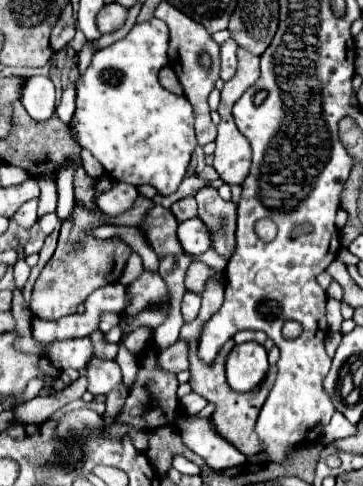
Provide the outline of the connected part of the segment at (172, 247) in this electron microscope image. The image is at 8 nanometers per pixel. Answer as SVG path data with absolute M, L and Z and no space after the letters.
M154 206L150 216L146 216L146 224L140 226L150 240L150 246L156 250L160 258L164 256L178 256L184 254L180 240L178 240L178 220L176 216L162 206Z

